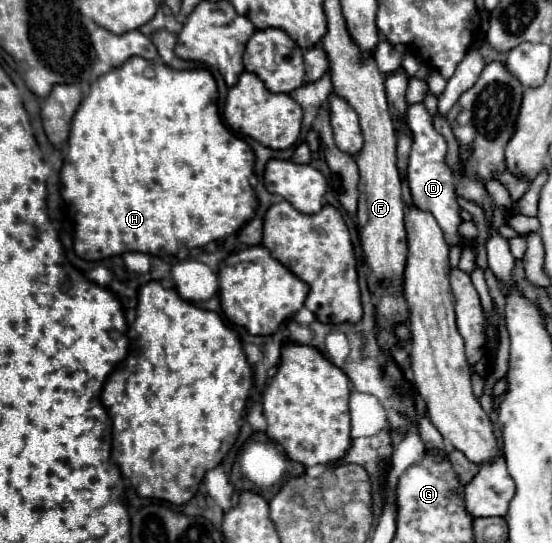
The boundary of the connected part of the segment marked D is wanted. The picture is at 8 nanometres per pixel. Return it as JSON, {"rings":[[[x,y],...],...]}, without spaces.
{"rings":[[[410,104],[406,110],[406,120],[412,132],[412,152],[410,152],[410,162],[408,162],[408,182],[412,190],[412,200],[418,208],[430,210],[434,218],[438,220],[440,228],[444,230],[446,242],[450,246],[460,244],[462,238],[458,236],[458,224],[462,222],[460,218],[460,206],[456,202],[456,192],[454,192],[454,176],[452,170],[446,166],[446,142],[444,138],[434,130],[432,118],[426,112],[424,104]]]}

